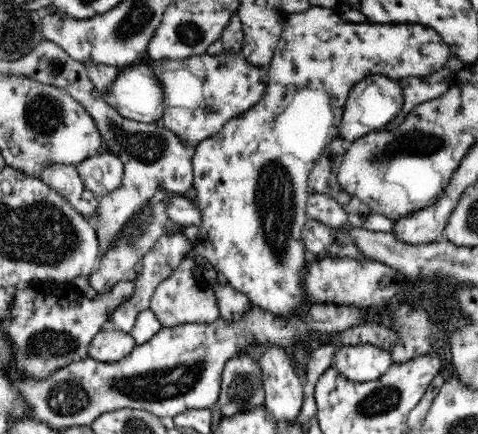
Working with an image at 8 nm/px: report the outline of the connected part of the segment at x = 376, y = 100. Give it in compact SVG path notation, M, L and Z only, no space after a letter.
M385 75L365 77L348 95L342 114L339 136L343 138L344 142L353 143L367 134L380 132L401 112L403 103L403 89L398 81Z

